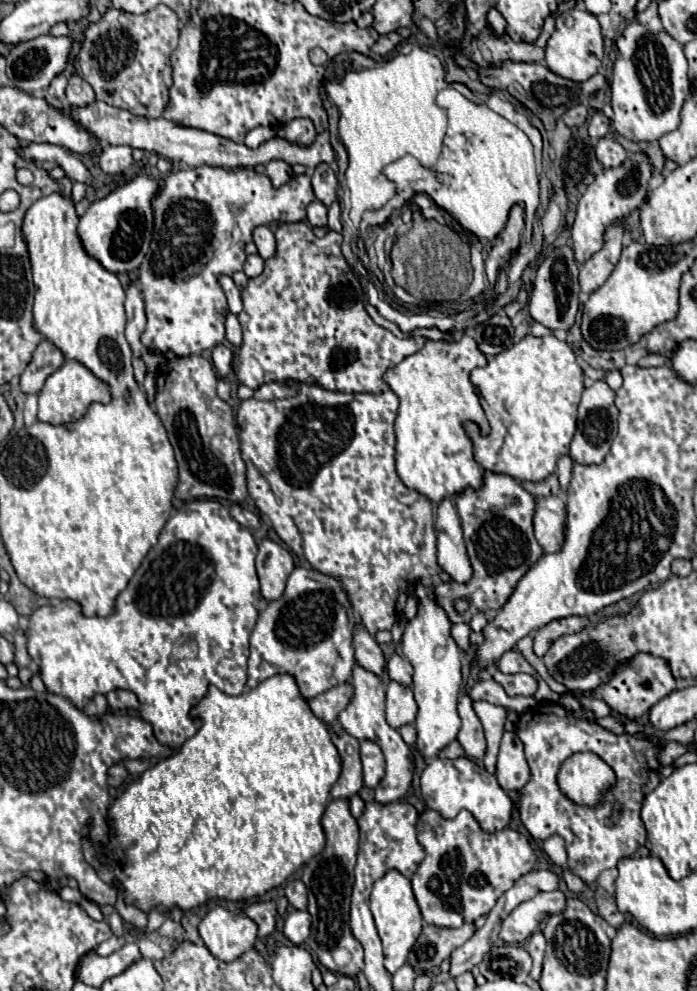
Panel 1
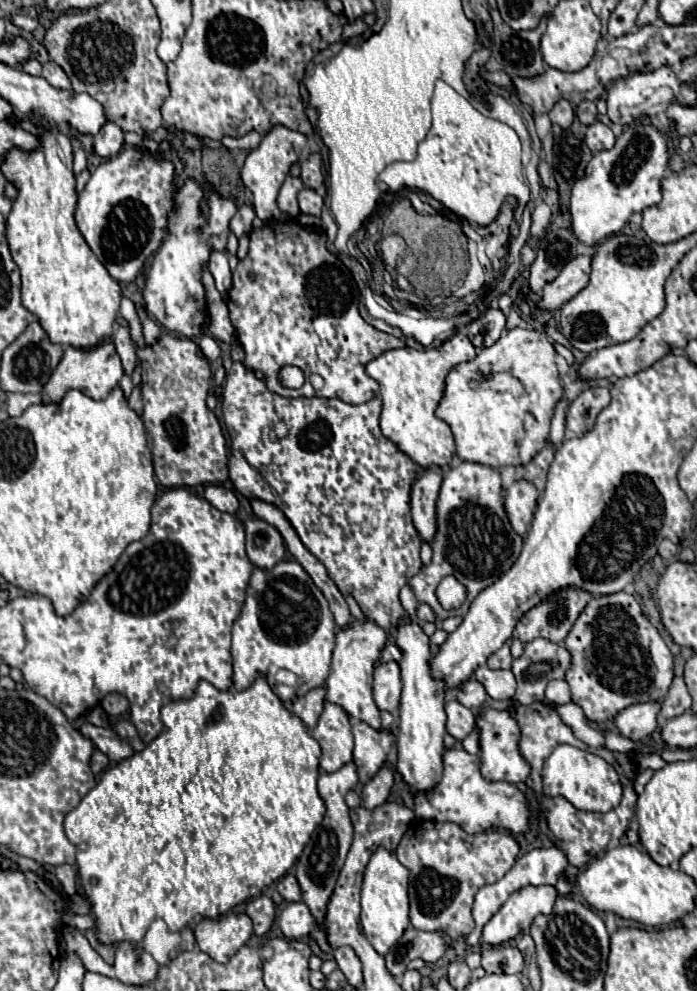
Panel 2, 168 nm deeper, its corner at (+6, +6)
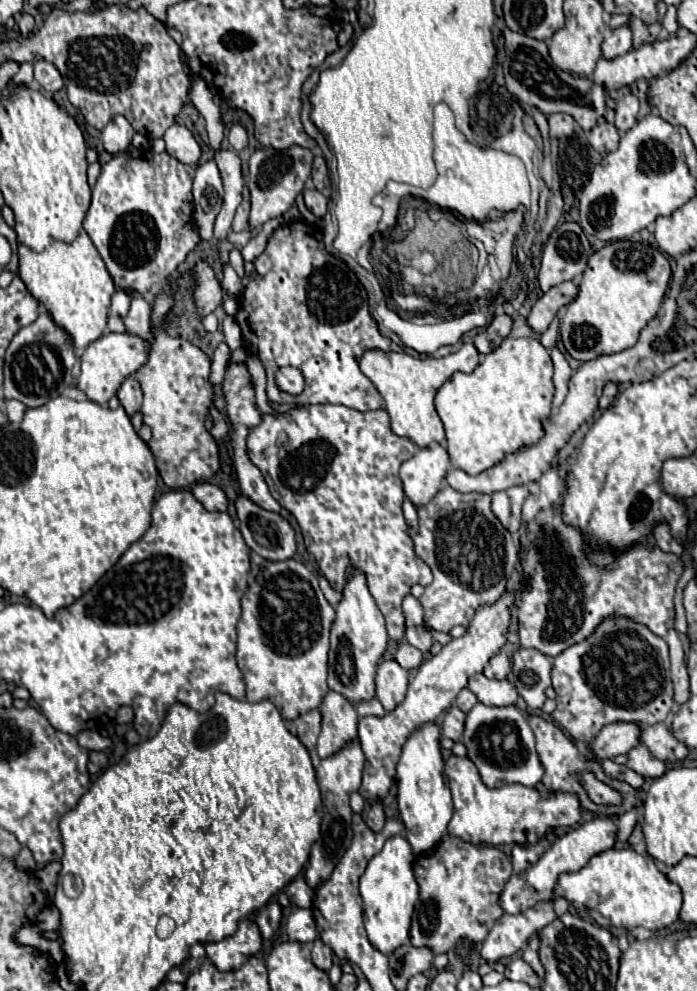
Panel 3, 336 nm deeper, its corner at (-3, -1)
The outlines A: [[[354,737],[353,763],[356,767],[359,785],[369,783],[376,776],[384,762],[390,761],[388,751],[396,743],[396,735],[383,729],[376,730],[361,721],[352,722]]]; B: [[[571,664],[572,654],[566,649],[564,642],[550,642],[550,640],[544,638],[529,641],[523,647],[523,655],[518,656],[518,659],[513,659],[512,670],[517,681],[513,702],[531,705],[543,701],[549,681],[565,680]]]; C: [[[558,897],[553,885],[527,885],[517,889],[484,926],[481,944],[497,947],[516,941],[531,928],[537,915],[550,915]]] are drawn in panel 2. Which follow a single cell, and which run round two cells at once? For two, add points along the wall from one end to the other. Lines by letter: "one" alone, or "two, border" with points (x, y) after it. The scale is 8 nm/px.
A: one
B: one
C: one

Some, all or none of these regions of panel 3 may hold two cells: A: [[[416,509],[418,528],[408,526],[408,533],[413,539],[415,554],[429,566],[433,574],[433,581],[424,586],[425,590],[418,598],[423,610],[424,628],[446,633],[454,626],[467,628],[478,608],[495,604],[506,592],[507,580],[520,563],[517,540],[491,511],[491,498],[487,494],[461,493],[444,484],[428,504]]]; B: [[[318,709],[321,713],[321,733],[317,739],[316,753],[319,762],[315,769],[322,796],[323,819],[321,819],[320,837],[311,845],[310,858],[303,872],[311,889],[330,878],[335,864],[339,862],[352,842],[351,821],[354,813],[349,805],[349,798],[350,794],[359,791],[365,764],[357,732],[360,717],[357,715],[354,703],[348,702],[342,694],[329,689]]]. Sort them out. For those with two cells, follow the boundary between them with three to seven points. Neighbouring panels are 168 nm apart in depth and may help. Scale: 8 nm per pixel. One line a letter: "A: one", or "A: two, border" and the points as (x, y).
A: one
B: two, border (357, 737), (349, 739), (338, 750), (319, 760)

